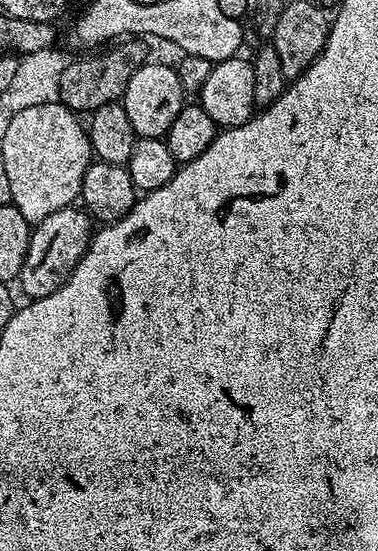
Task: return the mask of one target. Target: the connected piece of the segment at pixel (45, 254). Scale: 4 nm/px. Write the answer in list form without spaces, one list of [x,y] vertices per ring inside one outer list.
[[[79,207],[53,211],[53,215],[34,222],[29,251],[25,251],[25,263],[17,278],[17,285],[23,288],[27,299],[53,295],[53,291],[60,289],[87,253],[87,244],[91,242],[92,236],[92,218]]]

